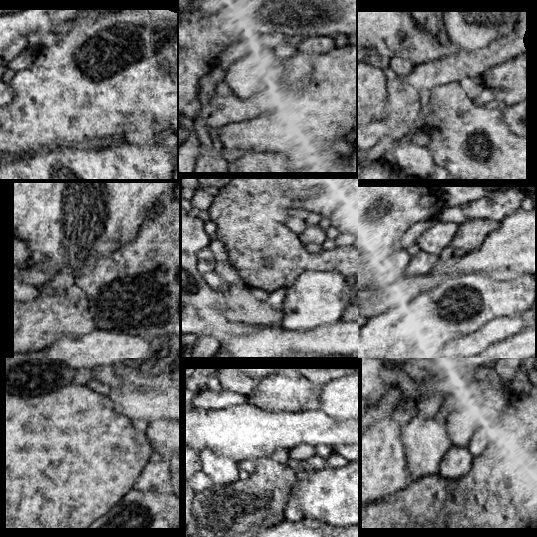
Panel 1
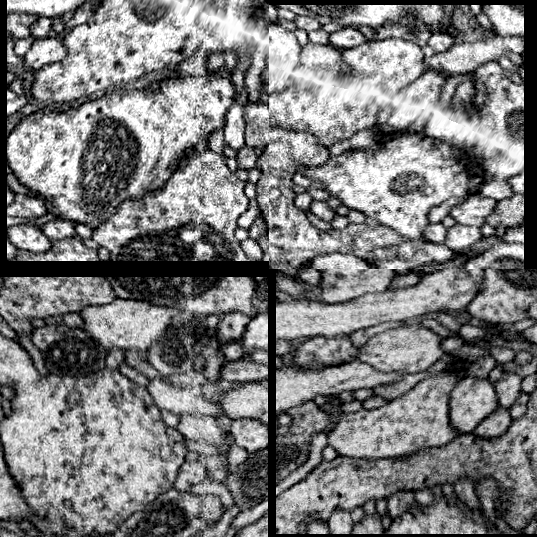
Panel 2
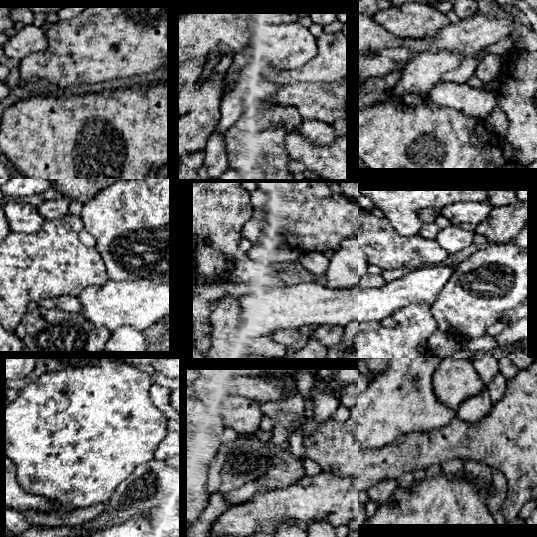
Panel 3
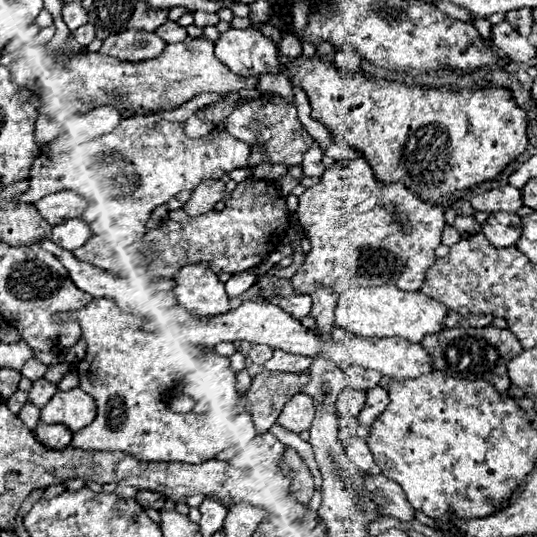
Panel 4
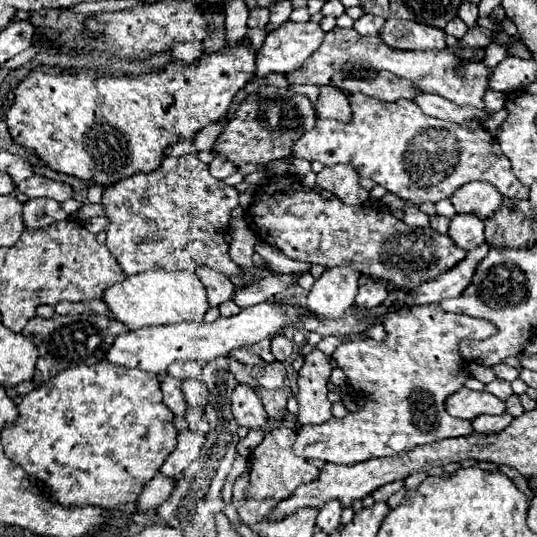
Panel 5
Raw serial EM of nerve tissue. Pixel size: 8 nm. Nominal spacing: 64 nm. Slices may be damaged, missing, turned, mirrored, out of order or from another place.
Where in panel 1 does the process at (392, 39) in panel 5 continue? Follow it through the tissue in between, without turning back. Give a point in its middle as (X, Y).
(342, 83)

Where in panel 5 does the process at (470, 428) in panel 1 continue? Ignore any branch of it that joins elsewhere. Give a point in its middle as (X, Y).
(502, 388)

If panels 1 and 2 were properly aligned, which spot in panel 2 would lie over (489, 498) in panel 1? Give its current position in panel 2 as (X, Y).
(521, 461)

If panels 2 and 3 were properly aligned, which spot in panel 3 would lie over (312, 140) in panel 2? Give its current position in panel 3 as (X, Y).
(317, 127)

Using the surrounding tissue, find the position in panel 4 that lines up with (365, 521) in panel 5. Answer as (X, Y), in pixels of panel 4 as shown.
(176, 521)

